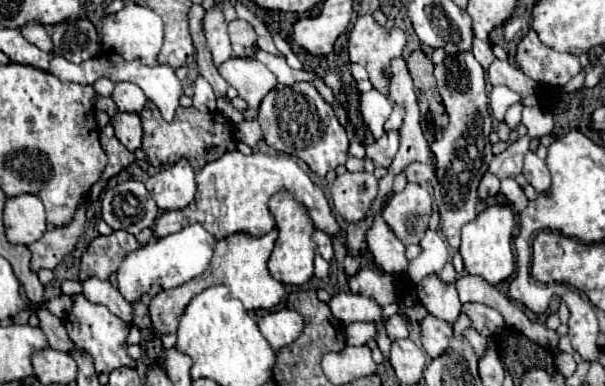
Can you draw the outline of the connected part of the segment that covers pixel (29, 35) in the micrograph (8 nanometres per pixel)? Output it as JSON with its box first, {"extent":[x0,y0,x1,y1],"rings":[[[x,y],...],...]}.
{"extent":[21,23,53,53],"rings":[[[29,23],[29,25],[25,25],[25,27],[21,29],[21,33],[23,33],[23,37],[25,37],[27,41],[31,41],[33,45],[37,45],[39,49],[43,49],[43,51],[47,51],[47,53],[53,53],[53,41],[51,41],[51,37],[47,35],[47,31],[45,31],[43,25]]]}

